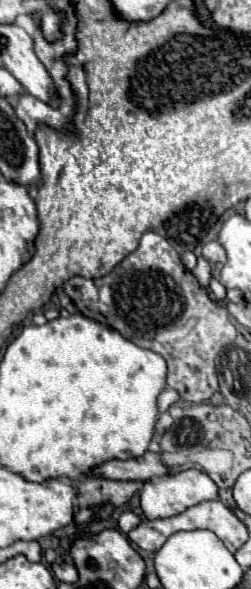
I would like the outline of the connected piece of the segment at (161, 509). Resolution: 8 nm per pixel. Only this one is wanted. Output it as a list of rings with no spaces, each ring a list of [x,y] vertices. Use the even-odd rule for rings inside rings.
[[[194,468],[178,472],[178,474],[168,474],[162,478],[148,480],[140,492],[140,506],[142,506],[142,512],[146,514],[148,520],[178,516],[204,500],[218,500],[218,486],[214,484],[214,480],[206,472],[194,470]]]

